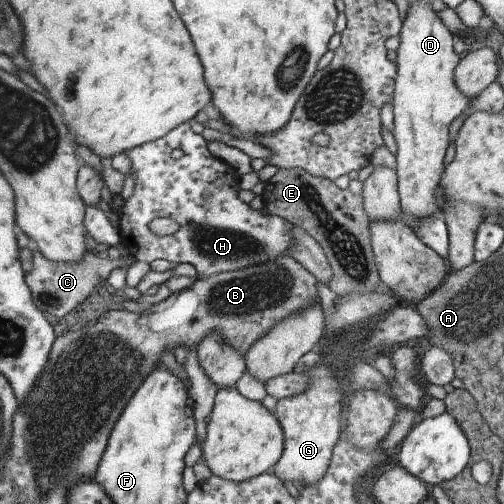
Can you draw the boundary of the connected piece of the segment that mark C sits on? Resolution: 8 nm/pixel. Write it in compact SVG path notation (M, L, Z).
M29 244L31 254L33 254L33 268L29 274L25 273L25 284L31 292L33 304L37 310L52 314L55 318L61 318L70 310L73 310L77 304L81 304L83 300L90 296L93 288L101 282L106 280L112 269L124 268L131 266L131 256L118 256L116 259L110 260L108 258L97 258L91 252L85 252L83 258L79 262L49 262L47 258L43 258L37 249Z

